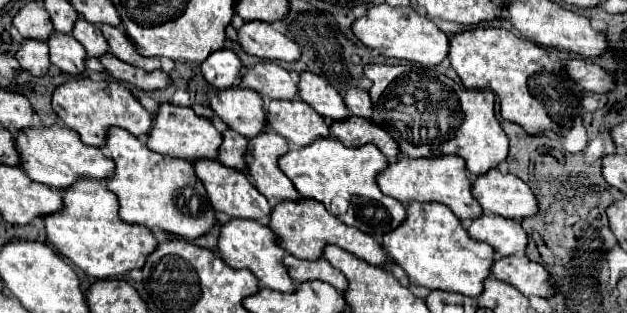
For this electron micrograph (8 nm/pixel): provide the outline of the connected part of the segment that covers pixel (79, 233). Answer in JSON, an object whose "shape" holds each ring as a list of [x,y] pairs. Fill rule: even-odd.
{"shape":[[[79,180],[67,192],[61,192],[63,208],[51,216],[41,216],[47,240],[61,256],[93,278],[113,278],[131,268],[141,268],[145,258],[155,250],[157,240],[149,228],[127,224],[117,216],[117,196],[111,194],[101,180]]]}

